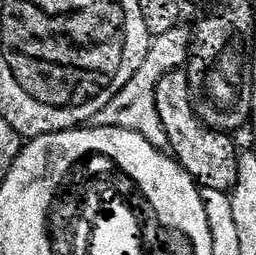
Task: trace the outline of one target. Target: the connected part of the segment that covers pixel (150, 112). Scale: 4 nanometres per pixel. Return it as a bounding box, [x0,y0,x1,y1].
[95,24,194,151]

